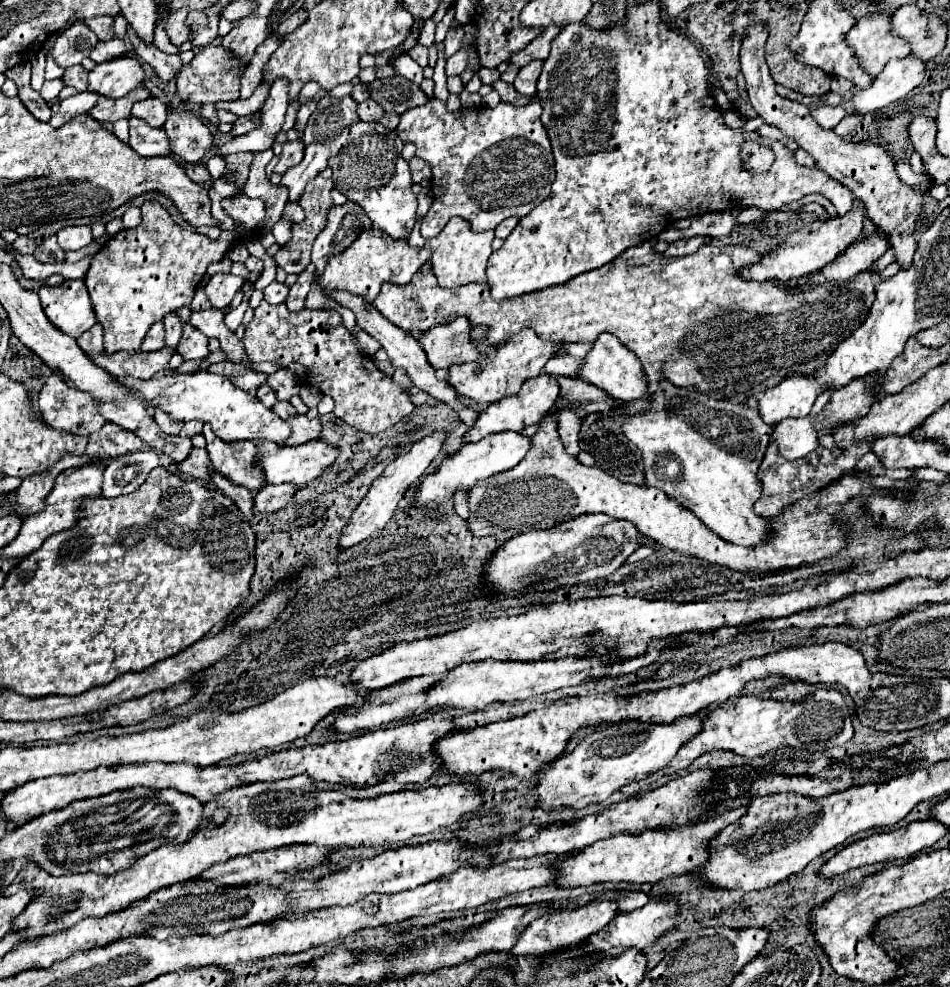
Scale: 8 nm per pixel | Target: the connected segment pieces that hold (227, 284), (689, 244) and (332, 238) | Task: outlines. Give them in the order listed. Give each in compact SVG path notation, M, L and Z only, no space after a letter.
M217 273L217 275L209 277L209 283L205 285L205 293L207 293L213 307L223 309L233 301L233 297L241 285L243 285L241 277L235 277L231 273L227 273L227 275Z
M691 237L691 239L679 239L669 243L667 251L663 251L665 257L683 257L683 255L691 255L695 253L703 243L707 243L703 237Z
M347 201L345 205L333 205L327 211L327 225L317 235L311 251L311 261L317 267L317 275L323 273L331 255L339 255L343 247L349 247L361 231L373 229L373 223L361 209L361 205Z

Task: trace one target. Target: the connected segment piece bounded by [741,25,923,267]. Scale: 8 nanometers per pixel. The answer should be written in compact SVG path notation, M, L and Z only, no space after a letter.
M749 25L749 33L741 47L741 71L747 81L747 93L753 109L763 117L765 123L779 127L789 139L793 139L801 149L805 149L815 159L815 165L821 171L825 171L831 179L851 189L855 197L861 203L865 203L867 217L877 225L877 229L889 235L889 243L895 249L895 259L899 261L899 265L909 267L917 247L917 241L913 239L913 231L915 231L915 221L919 217L919 209L923 205L921 191L917 187L909 187L901 183L901 179L897 177L893 159L887 155L887 151L881 145L847 143L841 137L837 137L833 131L821 129L819 123L811 117L811 111L807 105L803 103L793 105L791 99L779 97L775 93L775 81L771 79L769 67L763 57L763 45L765 45L765 27Z

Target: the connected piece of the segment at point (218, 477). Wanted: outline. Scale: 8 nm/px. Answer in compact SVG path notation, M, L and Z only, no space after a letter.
M211 469L211 479L209 483L213 487L217 487L219 491L223 491L227 497L231 497L235 501L235 505L245 513L245 515L253 515L253 493L241 485L235 485L233 481L229 481L227 477L223 477L221 473Z

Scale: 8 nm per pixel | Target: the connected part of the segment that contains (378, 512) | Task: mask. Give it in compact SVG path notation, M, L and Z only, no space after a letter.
M435 431L435 433L427 435L427 437L423 437L421 441L417 441L417 443L411 447L409 453L397 457L393 463L387 465L387 469L371 483L371 489L367 491L367 495L363 497L363 501L359 503L359 507L353 511L349 525L347 525L345 531L341 533L339 545L341 545L343 549L345 549L345 547L351 547L351 545L355 545L355 543L359 543L359 541L363 541L363 539L375 535L375 533L379 533L379 531L389 523L389 519L393 517L393 513L395 513L399 501L403 499L405 491L425 475L425 469L429 467L429 463L439 455L443 439L445 439L445 433L443 433L443 431Z

